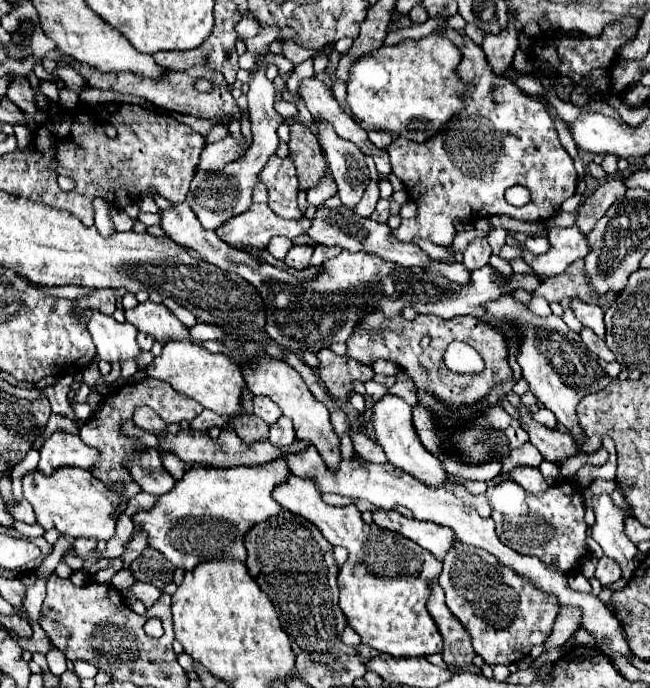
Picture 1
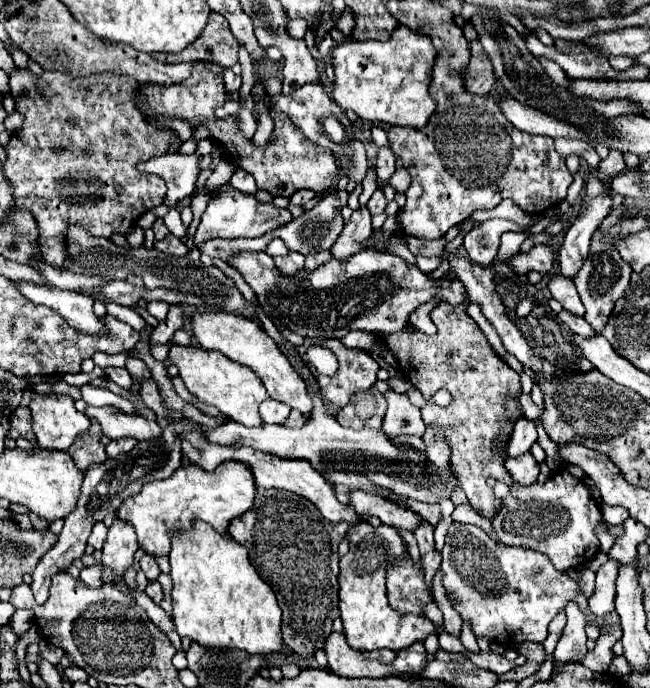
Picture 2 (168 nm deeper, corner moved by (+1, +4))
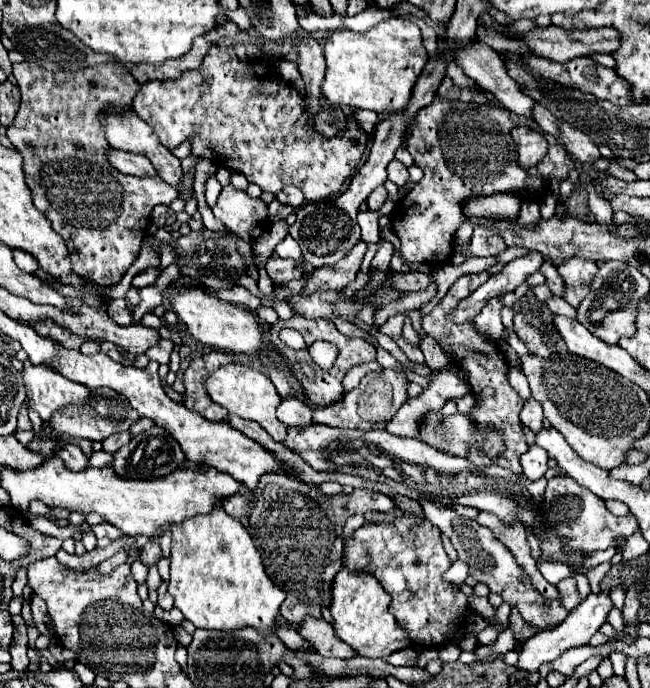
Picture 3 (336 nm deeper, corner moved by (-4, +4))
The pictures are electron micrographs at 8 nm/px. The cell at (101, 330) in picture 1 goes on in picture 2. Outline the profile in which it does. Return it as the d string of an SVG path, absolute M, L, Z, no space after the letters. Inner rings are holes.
M15 282L17 290L29 298L33 304L43 304L53 308L59 316L67 320L67 324L85 334L105 334L105 326L93 314L93 298L79 292L65 292L51 286L39 286L29 282Z

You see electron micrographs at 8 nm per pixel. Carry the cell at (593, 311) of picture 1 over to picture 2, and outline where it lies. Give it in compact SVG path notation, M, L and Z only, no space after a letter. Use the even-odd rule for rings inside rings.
M555 274L547 282L547 288L551 292L551 298L555 298L565 310L569 310L569 312L573 312L577 316L583 316L585 314L585 308L581 304L581 298L577 296L577 288L575 288L573 280Z

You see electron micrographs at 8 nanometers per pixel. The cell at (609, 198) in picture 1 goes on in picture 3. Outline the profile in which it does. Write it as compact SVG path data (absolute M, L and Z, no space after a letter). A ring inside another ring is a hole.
M572 256L572 258L564 260L558 266L558 272L560 272L560 276L566 282L566 296L564 296L564 300L570 306L578 308L578 304L582 302L582 298L590 290L590 280L594 278L596 270L598 270L596 262L584 260L580 256Z

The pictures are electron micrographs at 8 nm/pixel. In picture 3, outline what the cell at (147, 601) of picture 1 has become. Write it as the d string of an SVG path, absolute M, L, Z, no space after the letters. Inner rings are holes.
M162 582L160 588L158 588L158 606L162 610L170 610L172 608L172 598L170 598L170 592L168 592L168 584Z

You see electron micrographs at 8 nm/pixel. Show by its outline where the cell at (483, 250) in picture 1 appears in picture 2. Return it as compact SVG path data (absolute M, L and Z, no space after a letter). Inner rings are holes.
M487 220L481 226L475 226L467 236L465 236L465 250L475 262L481 264L491 264L497 250L499 250L499 238L503 232L525 232L529 226L519 226L515 222L507 220Z

